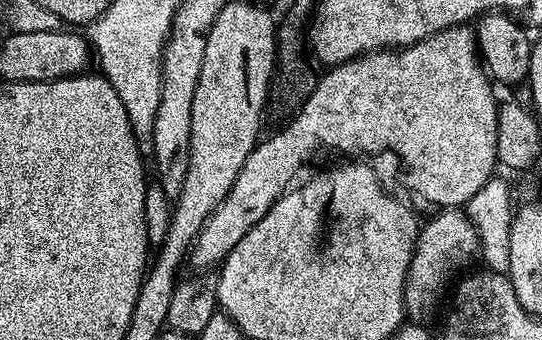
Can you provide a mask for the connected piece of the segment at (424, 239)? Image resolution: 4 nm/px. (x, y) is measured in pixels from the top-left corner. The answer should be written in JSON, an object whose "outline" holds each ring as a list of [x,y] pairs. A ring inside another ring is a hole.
{"outline":[[[443,209],[436,219],[420,226],[413,243],[411,260],[403,282],[403,309],[410,322],[422,324],[435,311],[447,282],[480,250],[479,235],[468,214],[459,209]]]}

